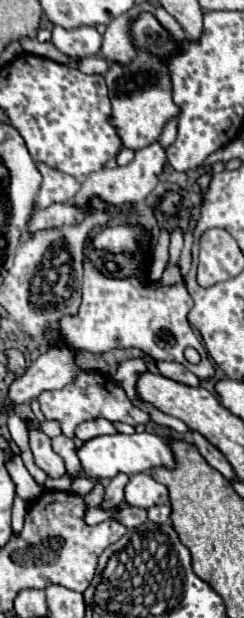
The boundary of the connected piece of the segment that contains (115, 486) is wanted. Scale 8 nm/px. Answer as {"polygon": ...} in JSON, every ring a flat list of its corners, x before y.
{"polygon":[[118,473,114,479,110,479,106,483,106,493,104,493,104,503,102,509,114,509,124,501,124,487,126,487,128,475,126,473]]}

